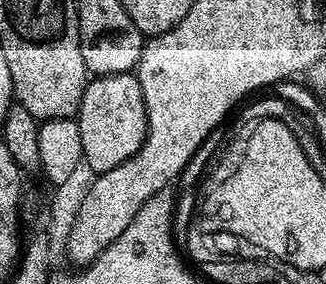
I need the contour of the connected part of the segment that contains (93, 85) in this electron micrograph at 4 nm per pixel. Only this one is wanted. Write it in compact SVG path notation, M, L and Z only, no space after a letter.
M134 72L105 75L104 77L92 76L83 92L77 120L79 123L79 142L83 148L83 159L86 168L92 169L92 174L98 175L105 171L113 171L113 167L125 163L125 159L133 156L147 138L147 112L145 111L143 92L138 76Z

